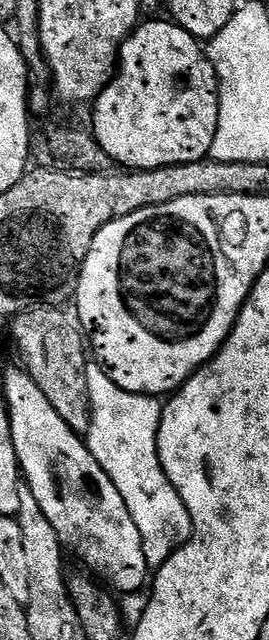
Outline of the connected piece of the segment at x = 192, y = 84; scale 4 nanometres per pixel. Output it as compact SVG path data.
M172 20L164 21L142 21L137 29L130 34L129 39L121 46L121 56L117 73L113 75L112 82L106 86L105 91L96 98L91 106L91 109L93 109L93 126L91 125L93 137L101 145L103 152L107 152L107 156L113 158L114 163L118 167L128 168L130 171L158 170L171 164L187 164L188 162L197 162L201 158L209 157L209 149L215 140L215 132L219 124L219 100L221 99L221 91L217 84L217 73L213 65L209 62L208 53L203 49L202 43L198 39L190 36L182 26L178 26Z

